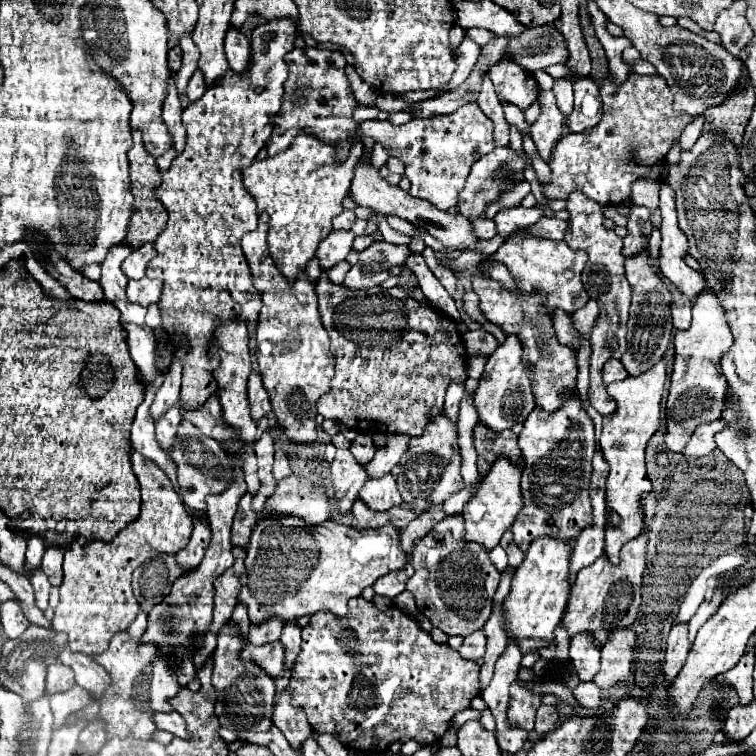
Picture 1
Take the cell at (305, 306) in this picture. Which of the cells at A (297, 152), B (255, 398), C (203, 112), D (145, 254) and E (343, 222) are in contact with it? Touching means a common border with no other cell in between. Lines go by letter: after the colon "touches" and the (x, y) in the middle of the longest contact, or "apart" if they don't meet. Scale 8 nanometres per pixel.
A: touches (271, 255)
B: touches (265, 388)
C: touches (251, 272)
D: apart
E: apart

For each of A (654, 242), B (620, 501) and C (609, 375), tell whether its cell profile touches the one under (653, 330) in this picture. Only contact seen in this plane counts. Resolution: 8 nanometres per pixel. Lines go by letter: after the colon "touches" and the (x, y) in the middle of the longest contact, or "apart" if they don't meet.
A: touches (653, 264)
B: touches (647, 369)
C: touches (624, 367)

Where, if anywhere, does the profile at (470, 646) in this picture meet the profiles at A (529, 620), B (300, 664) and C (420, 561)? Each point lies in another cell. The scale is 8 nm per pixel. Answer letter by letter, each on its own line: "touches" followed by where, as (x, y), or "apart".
A: apart
B: touches (463, 656)
C: touches (472, 632)

